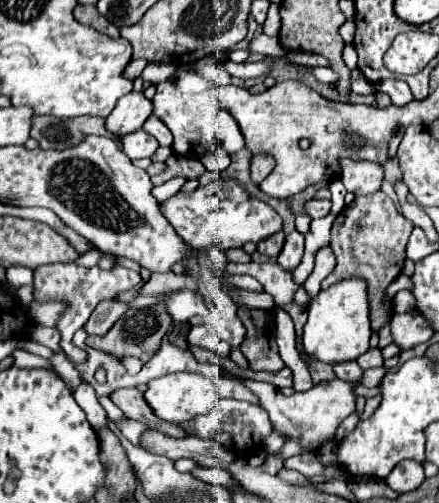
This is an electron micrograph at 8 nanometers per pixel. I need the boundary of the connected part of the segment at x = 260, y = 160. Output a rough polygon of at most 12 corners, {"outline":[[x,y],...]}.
{"outline":[[267,154],[252,156],[251,180],[259,185],[273,170],[275,160]]}

